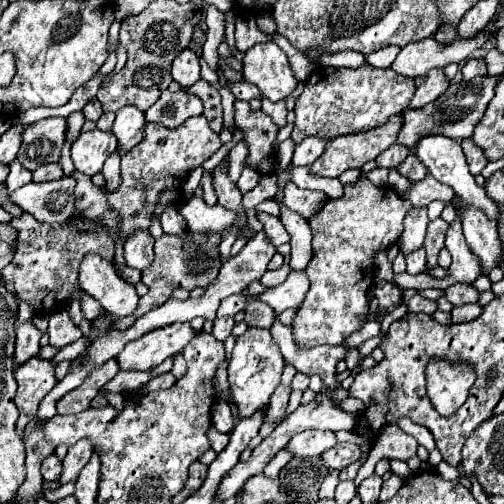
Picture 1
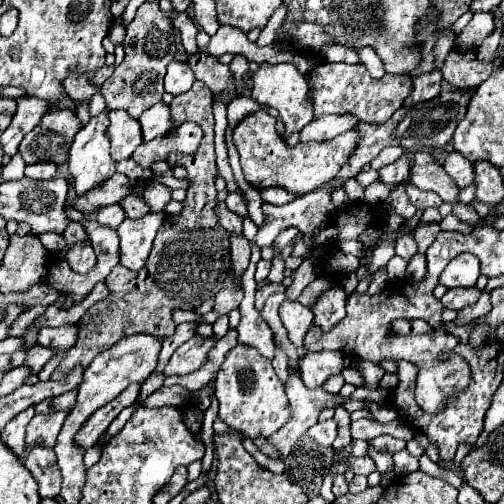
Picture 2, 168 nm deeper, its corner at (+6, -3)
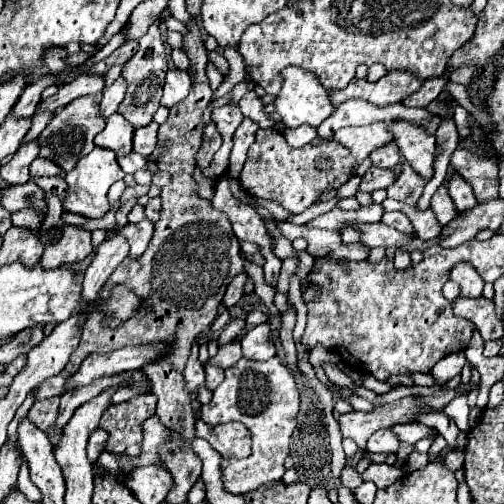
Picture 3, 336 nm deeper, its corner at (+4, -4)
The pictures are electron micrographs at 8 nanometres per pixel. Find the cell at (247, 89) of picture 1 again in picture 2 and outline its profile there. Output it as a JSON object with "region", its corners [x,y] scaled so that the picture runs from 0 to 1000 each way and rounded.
{"region":[[[391,103],[391,107],[371,111],[371,127],[383,139],[387,155],[403,159],[419,175],[419,183],[442,183],[446,175],[466,175],[454,131],[438,127],[427,111]]]}

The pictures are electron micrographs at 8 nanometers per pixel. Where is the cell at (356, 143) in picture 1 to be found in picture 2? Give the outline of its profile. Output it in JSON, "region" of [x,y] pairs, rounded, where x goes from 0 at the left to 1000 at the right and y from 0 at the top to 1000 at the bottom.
{"region":[[[502,222],[486,230],[466,254],[466,286],[478,310],[478,329],[490,361],[506,373],[562,373],[585,389],[601,389],[637,365],[649,365],[696,310],[708,286],[708,262],[692,258],[665,270],[653,282],[593,282],[589,290],[569,290],[569,282],[546,262],[546,234],[526,222]]]}

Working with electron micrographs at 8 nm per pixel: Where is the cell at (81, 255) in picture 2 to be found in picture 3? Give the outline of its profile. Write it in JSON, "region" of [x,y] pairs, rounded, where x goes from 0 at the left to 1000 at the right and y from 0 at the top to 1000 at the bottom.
{"region":[[[129,446],[121,474],[89,494],[81,510],[81,530],[97,538],[131,522],[149,522],[157,514],[169,514],[181,498],[181,462],[149,446]]]}

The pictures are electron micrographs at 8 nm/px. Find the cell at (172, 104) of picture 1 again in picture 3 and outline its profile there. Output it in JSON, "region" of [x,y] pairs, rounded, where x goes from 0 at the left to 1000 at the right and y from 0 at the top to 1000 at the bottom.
{"region":[[[308,240],[284,256],[272,256],[268,272],[264,272],[264,300],[296,312],[308,296],[308,284],[312,284],[312,256],[315,256],[315,248]]]}

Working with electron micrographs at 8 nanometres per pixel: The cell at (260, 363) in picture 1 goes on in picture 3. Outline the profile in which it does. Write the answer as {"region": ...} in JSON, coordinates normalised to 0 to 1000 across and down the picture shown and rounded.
{"region":[[[538,708],[526,720],[474,712],[462,728],[446,736],[446,756],[423,776],[423,792],[403,815],[403,835],[415,843],[435,843],[450,835],[474,835],[498,855],[502,903],[490,911],[442,915],[442,954],[446,970],[466,982],[510,970],[514,962],[554,954],[565,938],[562,915],[573,903],[577,863],[589,843],[593,819],[593,780],[585,756],[554,708]]]}

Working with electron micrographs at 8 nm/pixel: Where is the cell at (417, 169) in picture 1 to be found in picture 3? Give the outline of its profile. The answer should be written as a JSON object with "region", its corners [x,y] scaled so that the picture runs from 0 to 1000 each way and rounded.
{"region":[[[732,331],[732,339],[720,347],[720,359],[712,367],[712,379],[744,379],[744,375],[768,375],[772,367],[784,363],[788,343],[780,335],[752,335],[752,331]]]}

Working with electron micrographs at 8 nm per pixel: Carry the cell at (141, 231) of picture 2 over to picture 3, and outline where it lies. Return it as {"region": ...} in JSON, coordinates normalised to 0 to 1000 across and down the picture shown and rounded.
{"region":[[[292,435],[280,442],[252,442],[248,450],[236,454],[236,462],[256,478],[256,490],[260,490],[256,510],[276,514],[304,470],[304,442]]]}

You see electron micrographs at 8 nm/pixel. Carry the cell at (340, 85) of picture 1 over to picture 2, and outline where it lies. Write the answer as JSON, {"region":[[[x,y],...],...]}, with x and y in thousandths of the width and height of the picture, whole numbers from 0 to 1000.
{"region":[[[645,123],[645,127],[633,127],[633,135],[621,135],[621,143],[613,143],[609,155],[617,167],[625,230],[692,222],[692,226],[704,226],[716,242],[768,238],[768,230],[776,230],[788,214],[800,210],[800,198],[819,179],[819,159],[812,159],[812,151],[764,147],[756,159],[744,159],[732,151],[720,127],[692,131],[692,127]]]}

